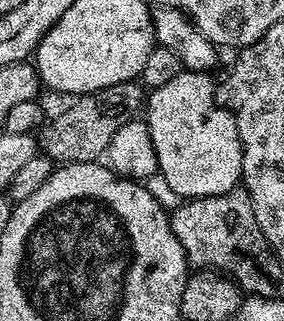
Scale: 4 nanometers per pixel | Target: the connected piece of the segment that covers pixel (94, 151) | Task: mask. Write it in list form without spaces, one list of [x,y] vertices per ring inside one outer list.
[[[134,81],[132,83],[120,83],[119,85],[111,85],[107,89],[103,89],[102,91],[96,91],[95,93],[91,93],[90,95],[82,95],[80,97],[74,98],[72,100],[73,103],[70,105],[69,108],[66,109],[65,112],[62,113],[62,115],[57,115],[48,120],[47,126],[44,128],[43,136],[45,135],[45,143],[43,139],[43,151],[46,156],[49,156],[49,158],[53,161],[56,161],[58,164],[64,165],[67,163],[95,163],[98,162],[106,154],[106,151],[108,149],[108,146],[111,145],[111,139],[114,137],[115,133],[119,131],[119,129],[122,129],[123,125],[127,125],[129,122],[136,120],[138,118],[139,113],[137,113],[137,110],[142,110],[143,107],[143,87],[140,82]]]

